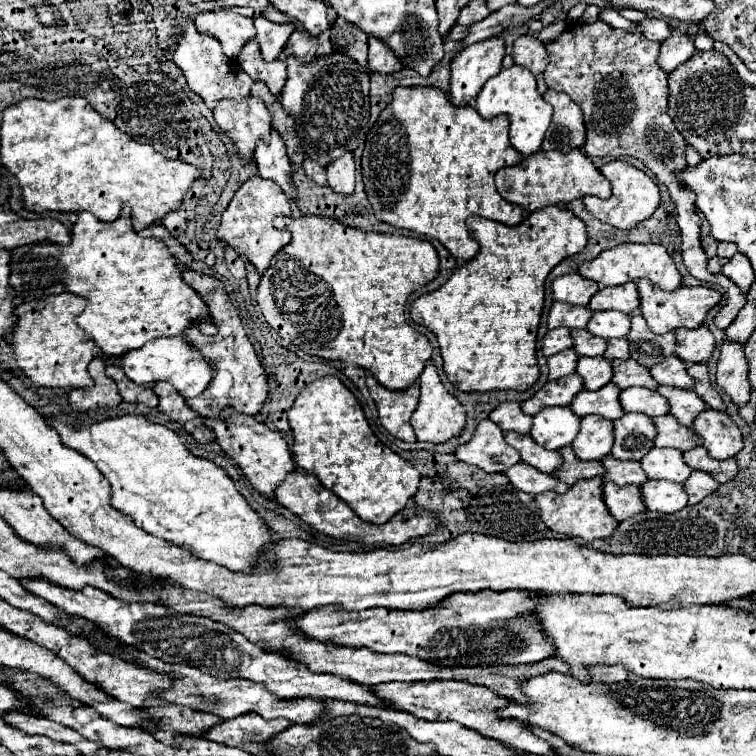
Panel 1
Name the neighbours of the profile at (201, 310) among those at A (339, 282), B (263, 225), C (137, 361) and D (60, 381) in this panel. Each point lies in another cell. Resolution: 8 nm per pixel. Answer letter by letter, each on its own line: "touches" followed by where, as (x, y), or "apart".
A: apart
B: apart
C: touches (148, 341)
D: touches (76, 316)

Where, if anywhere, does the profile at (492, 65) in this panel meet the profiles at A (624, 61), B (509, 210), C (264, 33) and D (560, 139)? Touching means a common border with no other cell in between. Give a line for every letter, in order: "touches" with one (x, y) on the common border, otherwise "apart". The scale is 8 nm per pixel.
A: apart
B: touches (456, 105)
C: apart
D: apart

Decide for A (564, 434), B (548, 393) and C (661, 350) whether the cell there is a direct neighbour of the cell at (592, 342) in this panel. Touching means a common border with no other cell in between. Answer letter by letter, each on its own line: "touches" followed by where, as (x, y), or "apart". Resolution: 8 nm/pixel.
A: apart
B: apart
C: apart

